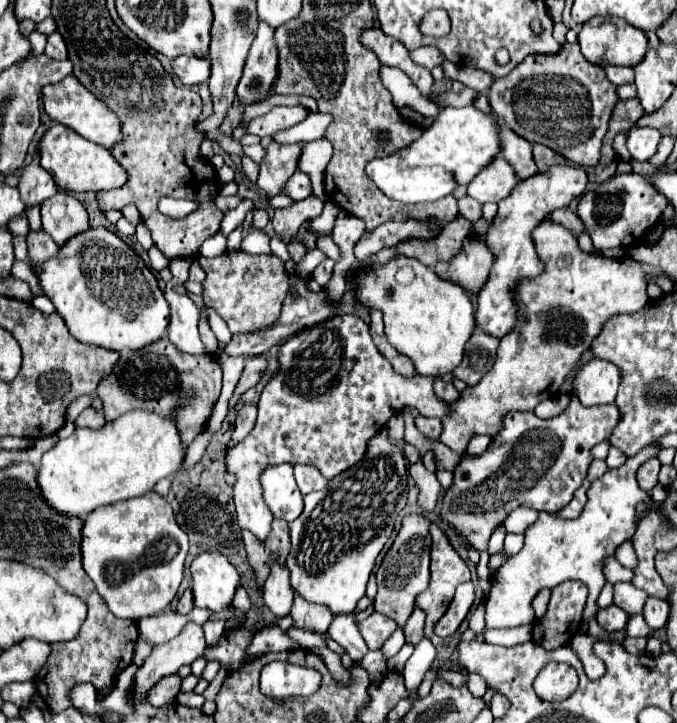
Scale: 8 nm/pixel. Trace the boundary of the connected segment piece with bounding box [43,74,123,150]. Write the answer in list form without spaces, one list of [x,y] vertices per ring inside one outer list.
[[[69,74],[67,78],[63,78],[57,84],[45,86],[43,88],[43,104],[45,104],[45,112],[49,114],[49,118],[53,122],[59,122],[59,124],[75,130],[83,138],[87,138],[107,150],[111,150],[123,138],[121,122],[117,120],[117,116],[105,106],[105,102],[101,102],[97,96],[93,96],[73,74]]]

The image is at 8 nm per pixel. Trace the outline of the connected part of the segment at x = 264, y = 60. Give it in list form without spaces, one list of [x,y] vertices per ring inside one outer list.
[[[259,22],[257,36],[251,44],[241,82],[237,86],[241,106],[271,94],[273,82],[277,78],[277,46],[273,32],[275,30],[267,22]]]

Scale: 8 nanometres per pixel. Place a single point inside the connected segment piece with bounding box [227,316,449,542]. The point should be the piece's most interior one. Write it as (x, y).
(333, 390)

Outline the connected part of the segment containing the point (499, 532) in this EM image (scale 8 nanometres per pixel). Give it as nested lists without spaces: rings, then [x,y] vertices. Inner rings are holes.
[[[497,526],[497,530],[491,534],[489,538],[489,554],[497,554],[499,550],[503,550],[503,540],[505,540],[505,526]]]

